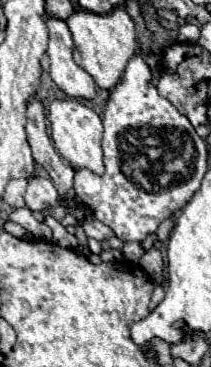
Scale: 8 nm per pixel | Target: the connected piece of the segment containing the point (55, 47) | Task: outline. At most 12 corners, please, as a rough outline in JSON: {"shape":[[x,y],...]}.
{"shape":[[47,16],[49,74],[69,96],[93,100],[93,78],[73,60],[67,24]]}

